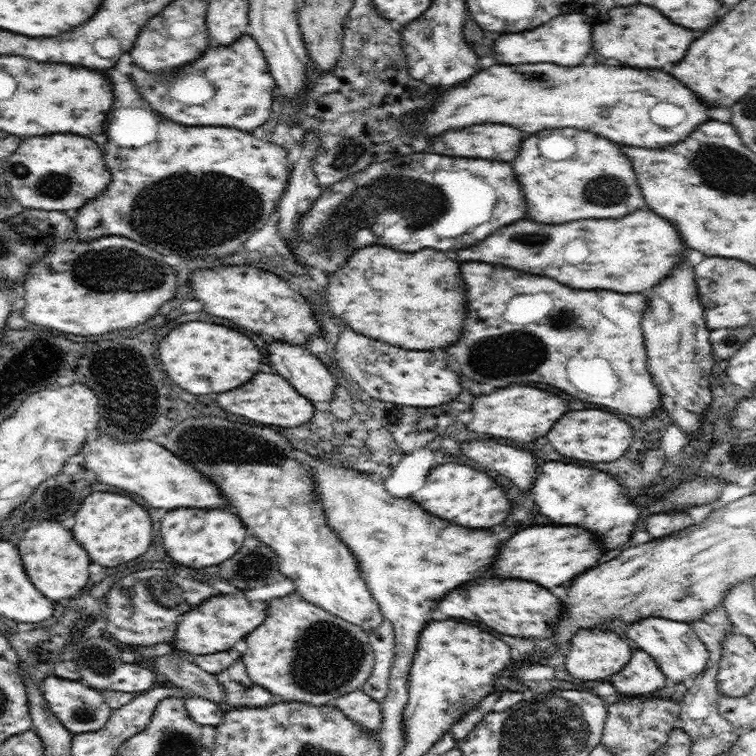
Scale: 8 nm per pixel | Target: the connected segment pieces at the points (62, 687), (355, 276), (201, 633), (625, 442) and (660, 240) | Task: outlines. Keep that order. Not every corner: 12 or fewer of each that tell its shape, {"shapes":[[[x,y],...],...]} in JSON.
{"shapes":[[[51,675],[42,690],[72,735],[98,731],[112,715],[103,692]],[[378,244],[328,276],[330,312],[408,350],[454,344],[460,264]],[[215,594],[183,614],[174,648],[233,648],[266,620],[267,601]],[[566,412],[548,432],[560,454],[614,462],[634,430],[610,412]],[[649,208],[518,220],[460,260],[582,290],[652,290],[686,254]]]}

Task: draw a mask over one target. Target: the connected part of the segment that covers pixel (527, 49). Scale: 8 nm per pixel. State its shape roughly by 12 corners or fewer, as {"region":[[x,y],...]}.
{"region":[[578,12],[520,34],[504,34],[494,56],[520,62],[582,64],[594,18]]}

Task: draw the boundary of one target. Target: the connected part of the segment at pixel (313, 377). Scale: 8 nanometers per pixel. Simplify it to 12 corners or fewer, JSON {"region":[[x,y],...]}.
{"region":[[304,345],[268,346],[274,370],[302,396],[329,402],[335,378]]}

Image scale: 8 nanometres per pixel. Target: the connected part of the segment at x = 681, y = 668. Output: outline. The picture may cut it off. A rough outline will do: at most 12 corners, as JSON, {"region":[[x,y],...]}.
{"region":[[658,616],[626,626],[666,681],[708,665],[708,649],[686,622]]}

